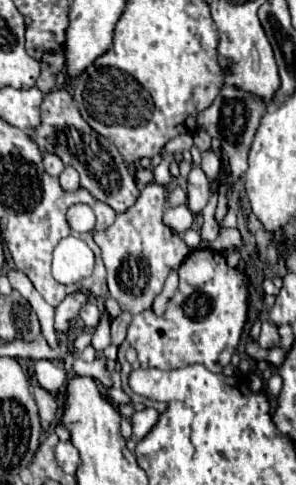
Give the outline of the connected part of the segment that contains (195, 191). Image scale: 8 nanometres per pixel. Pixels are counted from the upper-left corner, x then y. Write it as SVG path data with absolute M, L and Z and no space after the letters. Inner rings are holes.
M193 167L189 177L187 177L187 193L189 193L189 203L187 207L199 215L201 221L201 211L209 201L209 193L211 193L211 181L207 179L207 175L203 173L201 167Z

